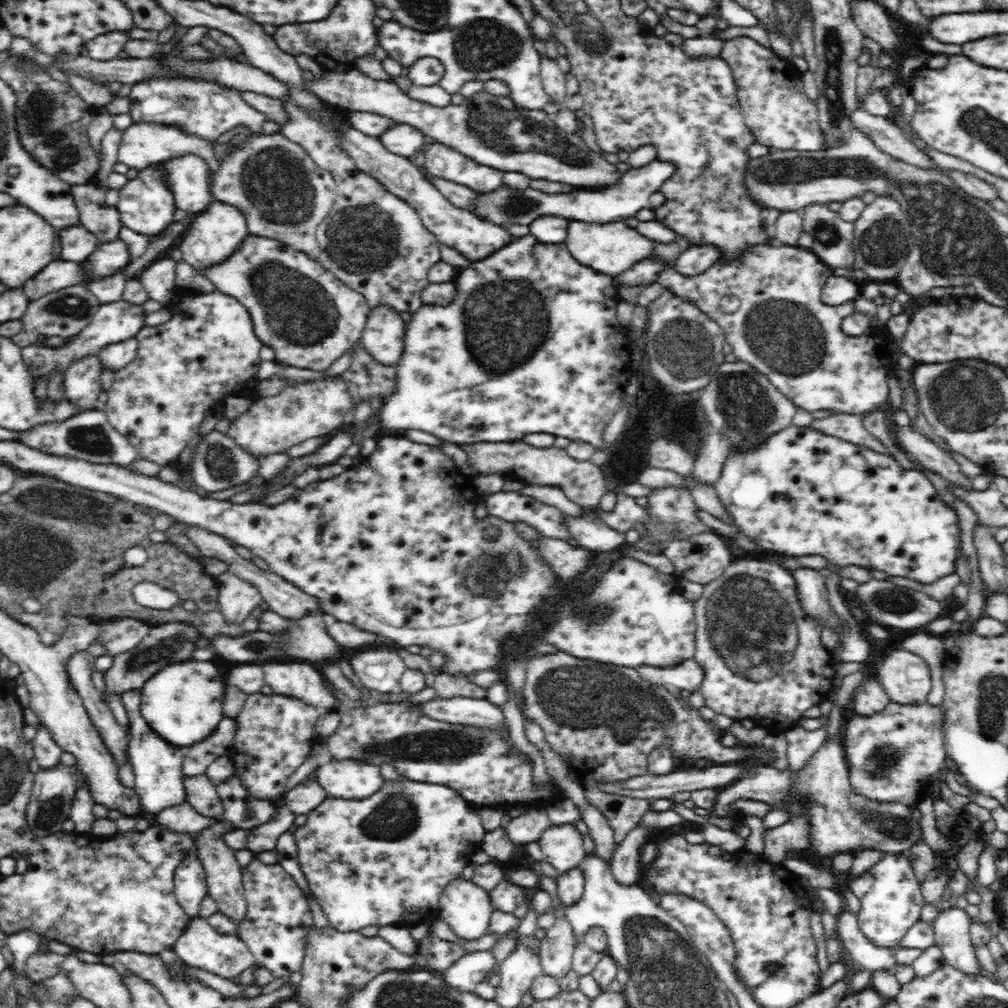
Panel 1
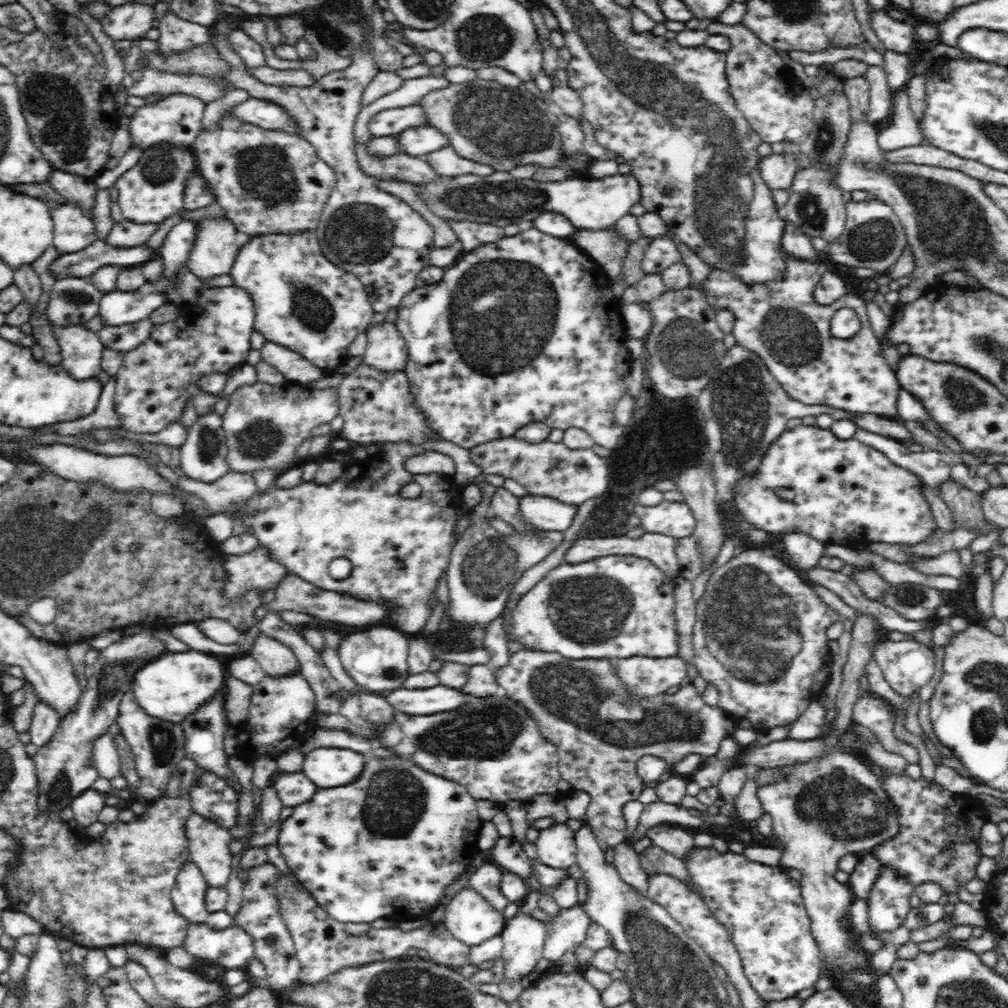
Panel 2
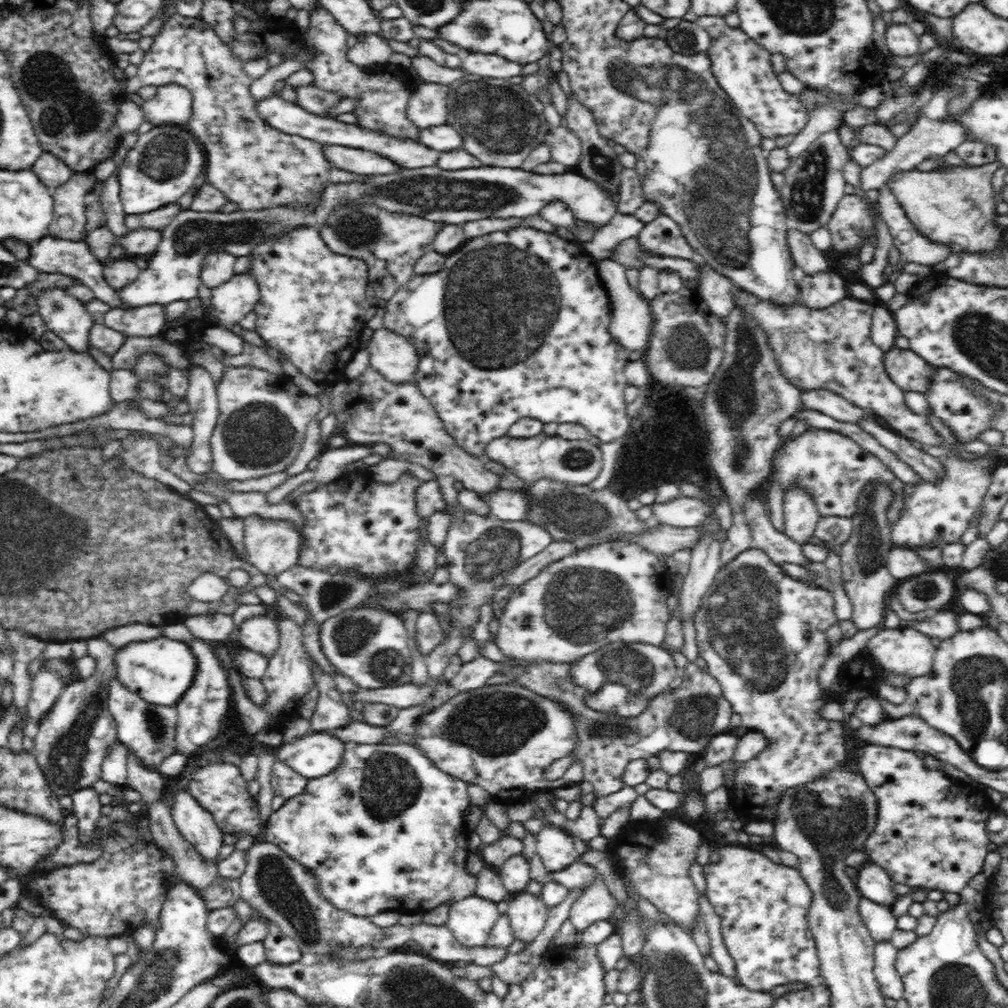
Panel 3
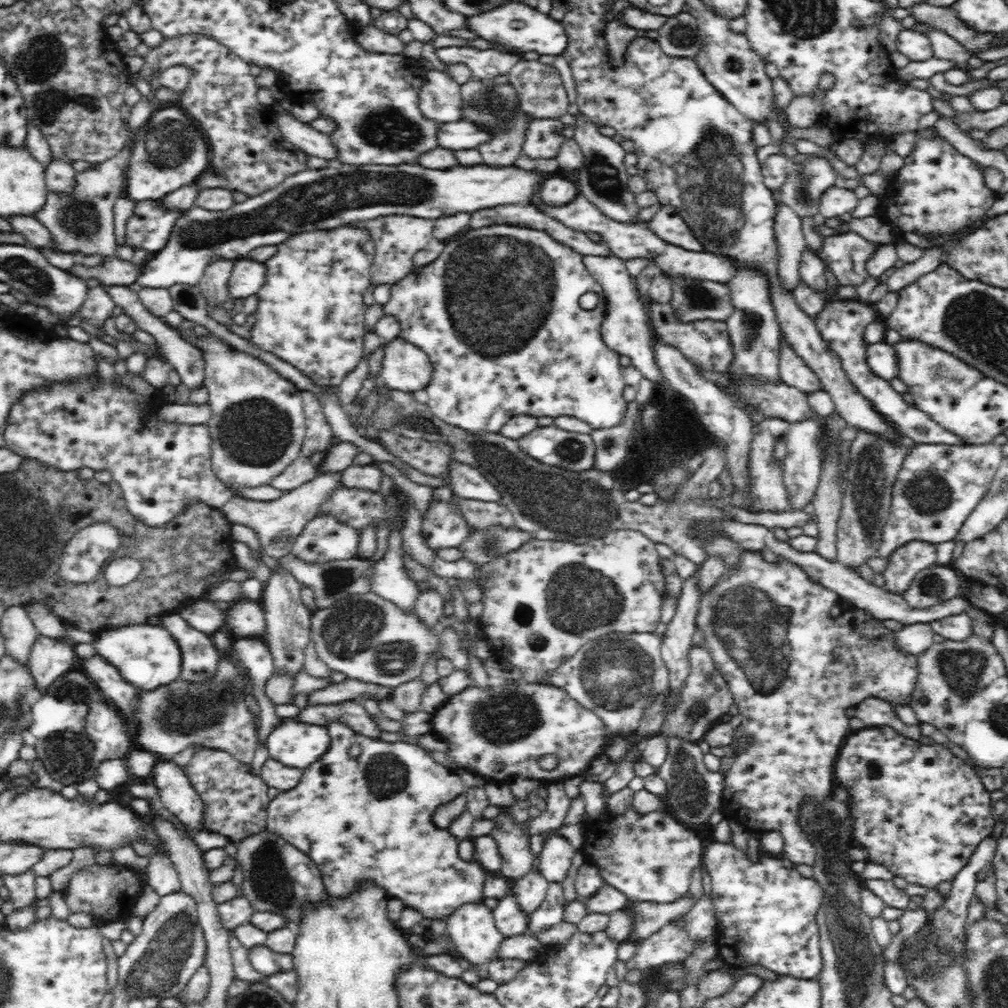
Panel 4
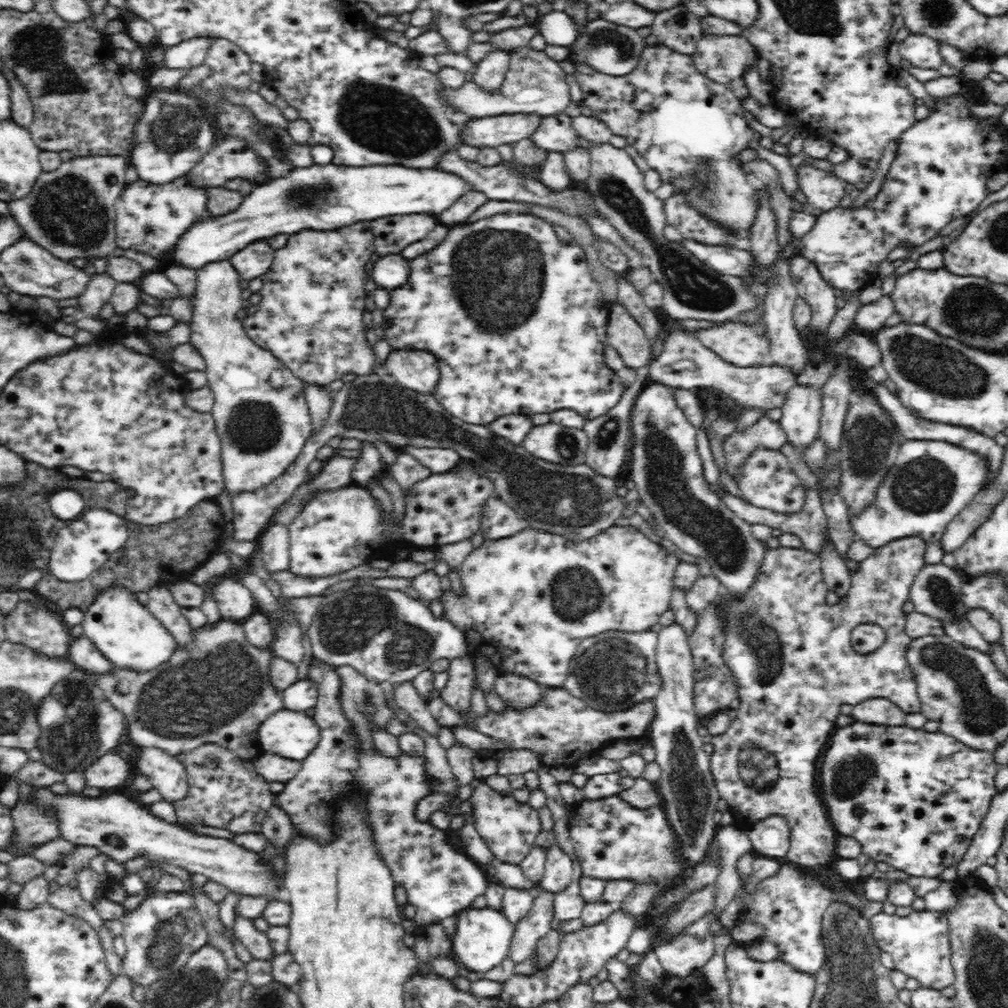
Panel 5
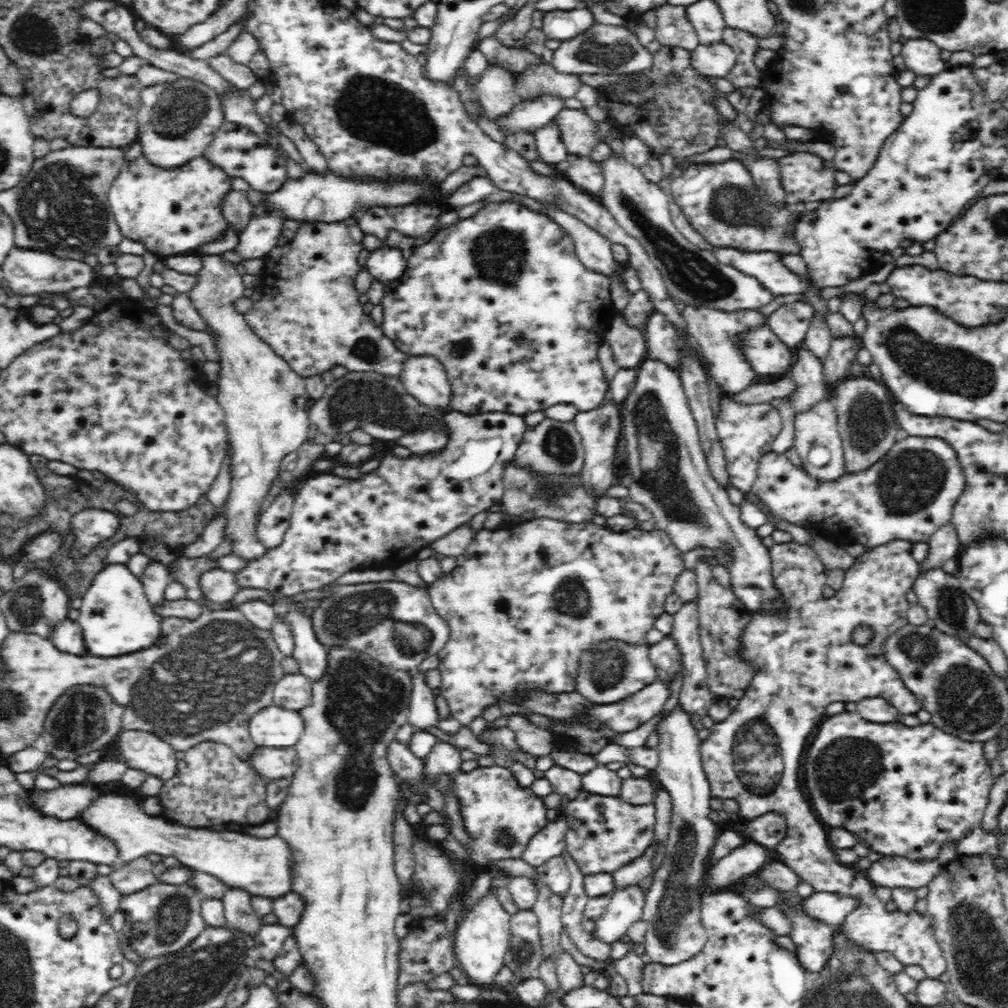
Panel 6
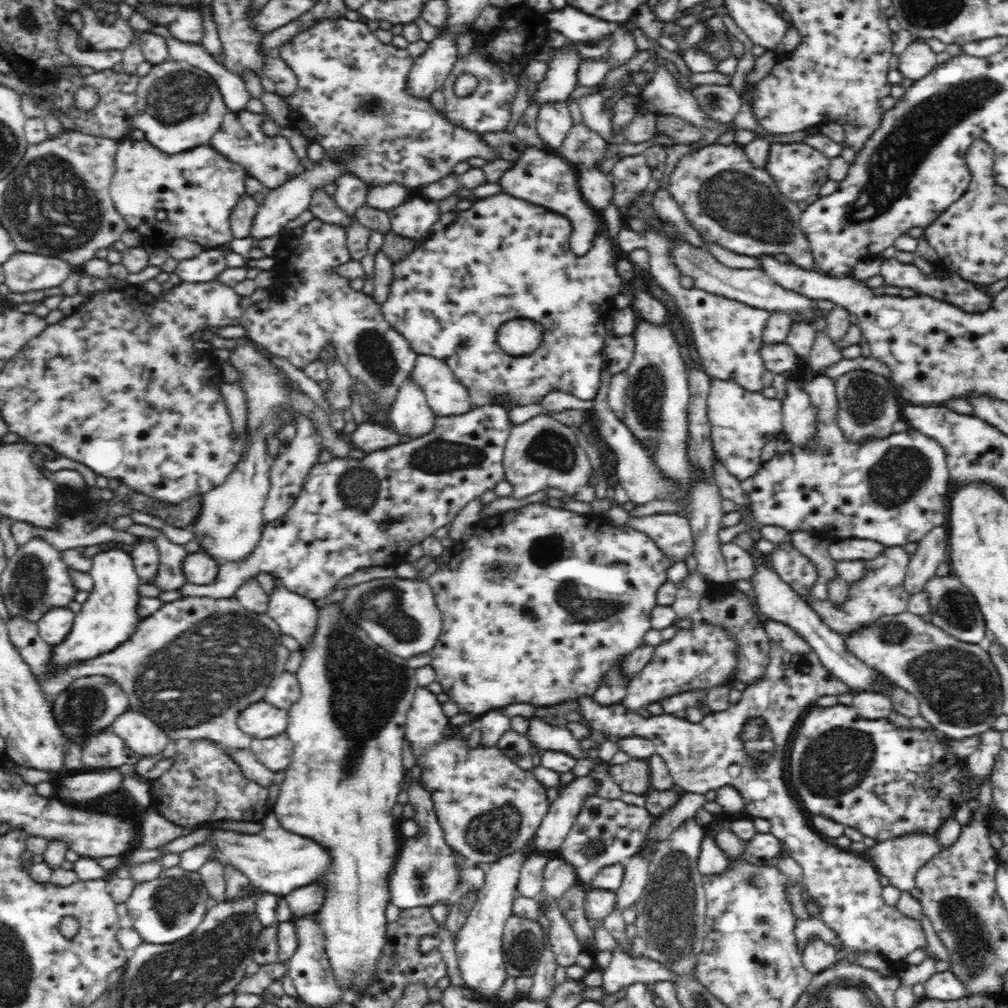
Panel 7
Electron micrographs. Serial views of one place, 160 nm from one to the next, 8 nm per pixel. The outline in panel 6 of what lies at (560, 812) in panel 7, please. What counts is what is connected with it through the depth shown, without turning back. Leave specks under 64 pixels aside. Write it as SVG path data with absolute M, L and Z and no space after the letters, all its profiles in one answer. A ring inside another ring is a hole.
M562 813L558 814L557 819L548 823L541 831L530 840L521 856L534 868L542 866L555 856L561 856L562 850L566 848L566 817Z

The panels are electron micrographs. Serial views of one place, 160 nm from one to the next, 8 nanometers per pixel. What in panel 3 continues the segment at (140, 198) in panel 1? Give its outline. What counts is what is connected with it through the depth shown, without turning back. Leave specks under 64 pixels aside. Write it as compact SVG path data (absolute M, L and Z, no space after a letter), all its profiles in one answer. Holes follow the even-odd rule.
M180 126L152 127L138 138L132 149L121 152L117 169L119 197L126 215L148 214L176 203L203 178L206 156L201 144L188 128Z

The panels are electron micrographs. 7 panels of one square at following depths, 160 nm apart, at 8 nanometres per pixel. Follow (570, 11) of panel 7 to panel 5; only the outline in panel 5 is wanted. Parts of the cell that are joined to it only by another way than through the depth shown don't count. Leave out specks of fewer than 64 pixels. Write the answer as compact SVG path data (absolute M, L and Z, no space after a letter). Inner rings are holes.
M562 8L537 16L528 22L528 26L535 27L536 34L540 34L550 46L569 47L576 40L577 26L574 18L562 11Z

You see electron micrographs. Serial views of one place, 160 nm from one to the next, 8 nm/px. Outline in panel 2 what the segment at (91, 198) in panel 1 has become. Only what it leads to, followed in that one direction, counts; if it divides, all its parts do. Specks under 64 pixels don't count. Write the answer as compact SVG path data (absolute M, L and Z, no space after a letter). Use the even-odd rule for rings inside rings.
M54 169L49 176L49 184L68 204L80 208L84 216L94 220L98 187L92 179Z

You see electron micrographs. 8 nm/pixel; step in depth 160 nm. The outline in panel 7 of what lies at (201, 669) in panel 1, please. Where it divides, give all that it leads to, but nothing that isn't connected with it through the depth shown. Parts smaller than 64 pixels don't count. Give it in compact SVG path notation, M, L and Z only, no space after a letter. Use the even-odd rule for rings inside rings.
M111 549L96 554L93 558L92 577L94 587L88 592L89 598L75 614L74 626L64 642L53 647L55 666L69 665L70 662L85 661L106 651L114 650L122 642L128 642L138 630L142 617L139 615L140 578L137 576L133 559L121 549Z

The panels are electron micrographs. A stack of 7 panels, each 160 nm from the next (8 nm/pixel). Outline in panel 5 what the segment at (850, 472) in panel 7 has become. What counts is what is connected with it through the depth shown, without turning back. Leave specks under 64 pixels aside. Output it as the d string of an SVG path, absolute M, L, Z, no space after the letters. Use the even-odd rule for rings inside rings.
M904 439L894 466L877 488L874 504L852 519L851 527L873 549L906 537L920 537L926 543L941 542L949 522L985 487L992 466L981 454L946 441ZM758 446L758 449L755 449L745 462L742 462L738 470L738 478L735 483L740 487L738 490L740 498L756 508L768 509L775 513L800 512L800 508L804 506L806 491L790 465L790 461L780 450Z

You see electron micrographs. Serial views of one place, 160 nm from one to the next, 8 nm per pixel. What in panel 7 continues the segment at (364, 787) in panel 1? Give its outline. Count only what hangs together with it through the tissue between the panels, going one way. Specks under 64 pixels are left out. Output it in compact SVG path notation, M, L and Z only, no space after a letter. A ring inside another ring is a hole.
M268 702L250 704L237 718L240 729L254 739L267 739L287 732L289 712Z

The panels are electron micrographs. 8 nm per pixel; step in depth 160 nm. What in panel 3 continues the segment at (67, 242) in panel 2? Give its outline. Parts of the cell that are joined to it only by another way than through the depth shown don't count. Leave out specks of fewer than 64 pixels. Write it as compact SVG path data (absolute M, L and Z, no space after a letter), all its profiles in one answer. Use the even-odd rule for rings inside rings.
M74 173L70 180L55 188L53 193L54 212L50 224L50 237L72 242L86 241L87 218L84 209L86 191L94 186L96 176Z

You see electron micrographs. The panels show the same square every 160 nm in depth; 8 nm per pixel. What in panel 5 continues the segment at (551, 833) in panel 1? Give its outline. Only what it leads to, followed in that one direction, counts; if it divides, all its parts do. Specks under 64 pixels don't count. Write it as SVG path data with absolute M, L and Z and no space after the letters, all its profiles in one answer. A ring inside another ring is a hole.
M558 844L550 846L545 857L541 886L546 891L560 892L571 883L574 868L572 857Z

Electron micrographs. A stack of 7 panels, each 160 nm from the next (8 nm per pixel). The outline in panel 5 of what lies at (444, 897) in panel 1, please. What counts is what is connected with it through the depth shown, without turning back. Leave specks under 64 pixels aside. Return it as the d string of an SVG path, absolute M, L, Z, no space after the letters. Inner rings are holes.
M490 907L461 910L456 916L456 926L452 943L453 957L463 967L464 972L474 971L479 974L498 966L509 956L512 937L516 927L510 923L500 910Z

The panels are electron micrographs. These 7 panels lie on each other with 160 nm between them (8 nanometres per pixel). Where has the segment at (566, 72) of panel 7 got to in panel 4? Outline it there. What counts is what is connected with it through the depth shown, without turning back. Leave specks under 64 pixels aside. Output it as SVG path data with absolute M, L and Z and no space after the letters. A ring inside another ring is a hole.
M464 120L441 124L438 130L439 148L445 150L477 149L480 144L492 139L492 134Z

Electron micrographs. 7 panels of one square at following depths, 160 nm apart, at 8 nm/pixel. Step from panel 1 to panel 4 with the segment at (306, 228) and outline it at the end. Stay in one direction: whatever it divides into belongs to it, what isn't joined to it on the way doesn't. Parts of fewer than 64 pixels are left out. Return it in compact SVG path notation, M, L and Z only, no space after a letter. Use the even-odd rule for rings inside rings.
M184 34L164 39L160 46L150 48L143 60L144 64L138 74L148 82L152 82L152 78L160 78L168 67L174 65L184 65L192 71L188 88L180 99L180 107L200 126L209 146L211 174L224 177L228 181L230 192L238 191L248 197L255 197L278 186L286 177L307 170L310 156L288 142L276 122L272 122L272 109L269 101L262 100L258 95L260 88L256 83L257 78L251 74L250 63L234 54L224 44L205 35Z

